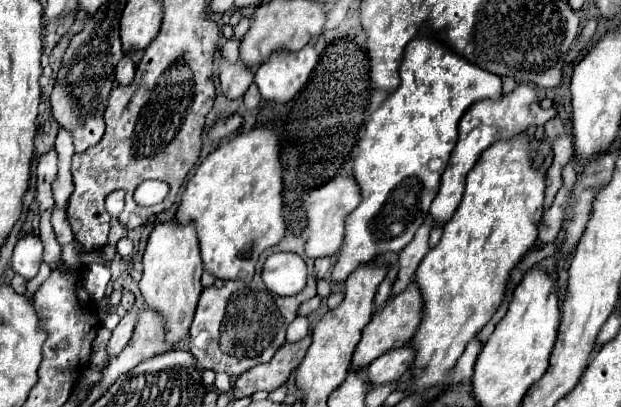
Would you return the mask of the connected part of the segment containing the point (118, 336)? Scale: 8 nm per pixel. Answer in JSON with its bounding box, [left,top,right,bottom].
[105,310,139,366]

